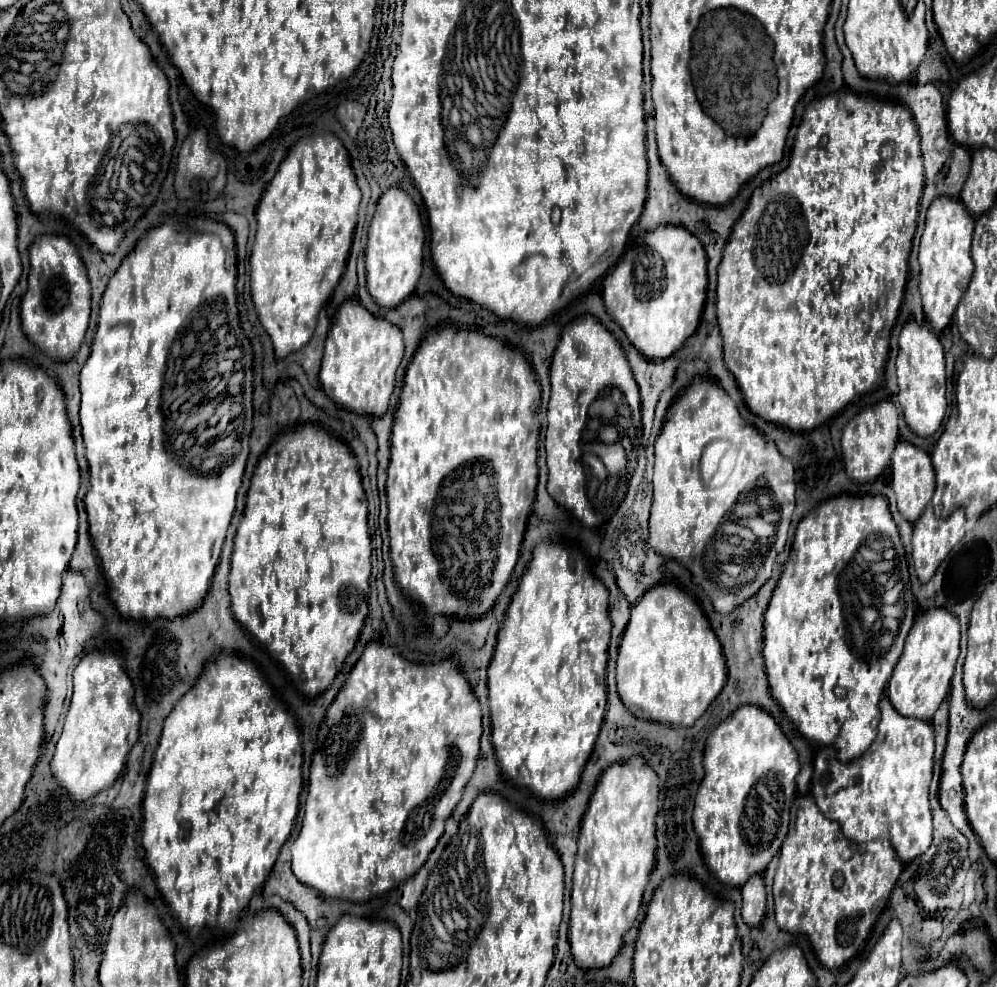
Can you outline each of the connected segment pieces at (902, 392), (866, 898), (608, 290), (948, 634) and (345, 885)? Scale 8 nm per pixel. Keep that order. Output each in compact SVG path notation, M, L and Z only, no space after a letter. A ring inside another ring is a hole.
M913 316L905 322L899 334L897 378L899 378L899 404L905 414L907 426L919 436L931 436L945 418L945 358L943 346L935 332L919 324Z
M813 796L799 798L795 824L790 826L781 846L773 882L777 926L791 934L807 934L821 964L827 968L839 968L857 956L903 870L903 862L887 838L869 842L865 848L859 844L845 848L841 840L841 828L817 810ZM839 874L843 876L841 888L835 886L835 876Z
M661 224L639 238L639 246L627 246L619 262L603 276L603 302L613 320L623 328L629 342L651 360L669 358L695 332L705 304L707 256L697 238L681 226Z
M927 610L913 622L901 660L887 684L887 698L901 716L931 720L951 688L955 660L959 656L959 622L947 610Z
M371 640L353 670L349 672L345 686L333 700L333 704L327 710L327 716L319 728L319 740L317 740L317 752L321 752L327 760L327 764L317 764L317 752L311 764L311 776L309 776L309 794L305 804L305 816L303 826L299 832L299 838L291 846L293 854L293 874L299 882L315 888L325 898L343 898L353 902L365 902L373 896L379 896L381 892L391 890L395 884L403 882L405 878L413 876L427 860L429 852L435 848L437 840L443 834L445 820L453 814L455 806L461 800L463 788L473 776L477 756L479 756L479 738L481 738L481 708L479 702L469 686L469 680L465 678L459 662L455 658L445 658L437 664L413 664L405 660L391 644L385 644L381 640Z

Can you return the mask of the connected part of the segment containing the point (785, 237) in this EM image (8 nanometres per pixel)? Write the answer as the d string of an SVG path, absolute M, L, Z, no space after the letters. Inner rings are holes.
M853 92L845 94L829 94L825 98L813 100L803 114L803 120L797 128L795 144L791 150L789 166L779 172L773 180L763 182L753 196L749 198L747 208L741 212L739 220L733 226L733 234L725 246L725 254L717 268L717 322L723 338L725 362L729 372L735 376L737 386L745 398L747 408L759 418L797 430L813 430L821 426L825 420L833 418L839 410L843 410L855 396L875 390L883 382L883 368L889 352L889 330L895 324L905 282L907 282L907 264L911 242L915 236L919 200L923 192L923 158L919 146L917 126L913 124L913 116L899 102L885 102L881 98L857 96ZM883 142L893 144L893 156L883 160L879 150Z

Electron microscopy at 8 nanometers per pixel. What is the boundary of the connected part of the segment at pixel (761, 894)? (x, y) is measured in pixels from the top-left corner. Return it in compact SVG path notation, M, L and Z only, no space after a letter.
M753 874L749 882L745 882L743 892L743 920L749 926L757 926L765 914L765 884L761 874Z

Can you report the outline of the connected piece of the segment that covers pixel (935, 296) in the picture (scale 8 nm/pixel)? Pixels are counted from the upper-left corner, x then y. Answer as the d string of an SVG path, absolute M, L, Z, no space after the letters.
M937 198L929 206L925 232L919 246L919 266L921 266L921 298L923 312L931 326L941 332L949 326L951 316L971 280L973 260L971 260L971 238L973 238L975 218L965 210L957 198Z

